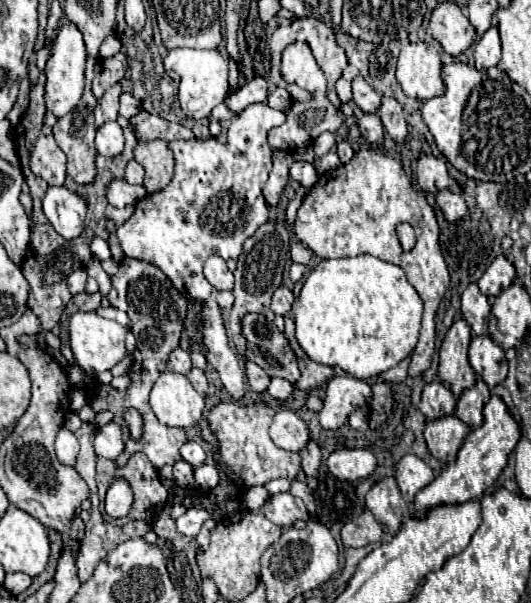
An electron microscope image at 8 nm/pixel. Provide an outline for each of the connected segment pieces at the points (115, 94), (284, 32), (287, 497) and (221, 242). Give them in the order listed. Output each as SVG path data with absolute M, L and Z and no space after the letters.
M121 81L121 83L113 85L111 89L107 89L107 93L105 93L101 99L97 99L97 105L95 105L95 111L93 111L93 115L95 115L95 125L101 125L101 123L111 121L111 119L117 119L119 97L121 97L123 93L127 93L127 89L125 89L125 85L123 85L123 81Z
M315 17L293 19L289 25L279 25L279 27L275 29L275 33L271 35L271 41L269 41L269 47L271 47L271 73L269 73L269 77L271 77L271 81L273 81L277 87L287 89L289 95L291 95L295 101L309 101L309 99L311 99L311 95L309 95L305 89L295 87L295 85L287 85L287 81L281 77L281 71L279 71L279 69L281 69L281 55L283 55L283 51L289 47L289 43L295 43L295 41L305 41L305 43L311 47L317 65L321 67L321 71L323 71L325 77L327 77L327 97L329 97L329 101L331 101L335 107L341 107L341 101L339 101L339 97L337 97L337 93L335 93L335 81L339 79L343 67L347 67L347 57L345 57L345 51L337 45L333 29L331 29L329 25L325 25L321 19L315 19Z
M291 493L271 495L263 505L263 515L281 527L289 527L297 519L303 519L303 521L309 519L309 511L305 503L299 497L293 497Z
M257 103L249 105L232 120L225 145L215 137L205 141L169 141L169 149L175 155L175 173L169 187L137 201L133 215L117 229L125 257L157 265L189 299L205 303L203 339L209 353L207 359L233 399L241 399L245 393L245 373L237 353L229 347L221 311L215 301L217 289L203 277L203 263L209 255L227 259L239 257L243 241L269 219L267 203L261 193L271 171L273 153L267 143L267 131L283 121L285 113L271 109L267 103Z

